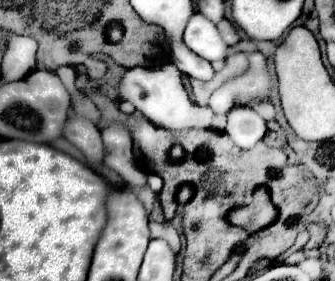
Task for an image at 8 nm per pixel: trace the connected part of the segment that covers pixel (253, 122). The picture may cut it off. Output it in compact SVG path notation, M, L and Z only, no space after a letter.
M242 106L242 116L230 116L226 124L226 134L232 138L232 142L244 150L252 148L258 140L266 134L266 120L256 114L252 108Z

